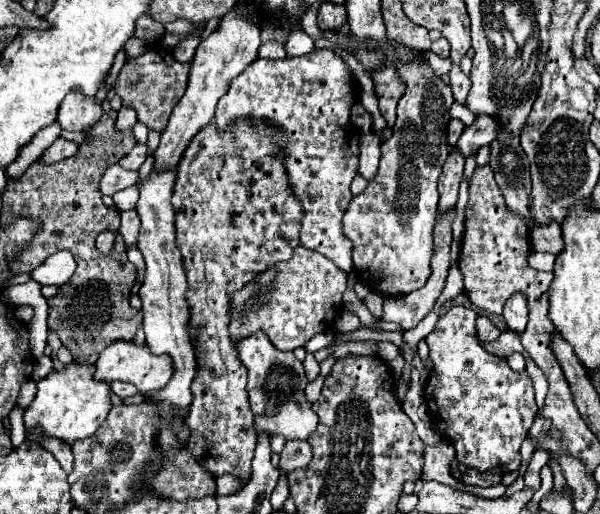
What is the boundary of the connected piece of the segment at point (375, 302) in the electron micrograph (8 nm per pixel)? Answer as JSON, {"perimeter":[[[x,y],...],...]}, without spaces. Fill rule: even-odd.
{"perimeter":[[[371,291],[365,299],[363,299],[363,303],[365,303],[365,307],[371,311],[371,315],[373,317],[377,317],[377,319],[381,319],[381,307],[383,307],[383,297],[379,295],[379,293],[375,293],[375,291]]]}

